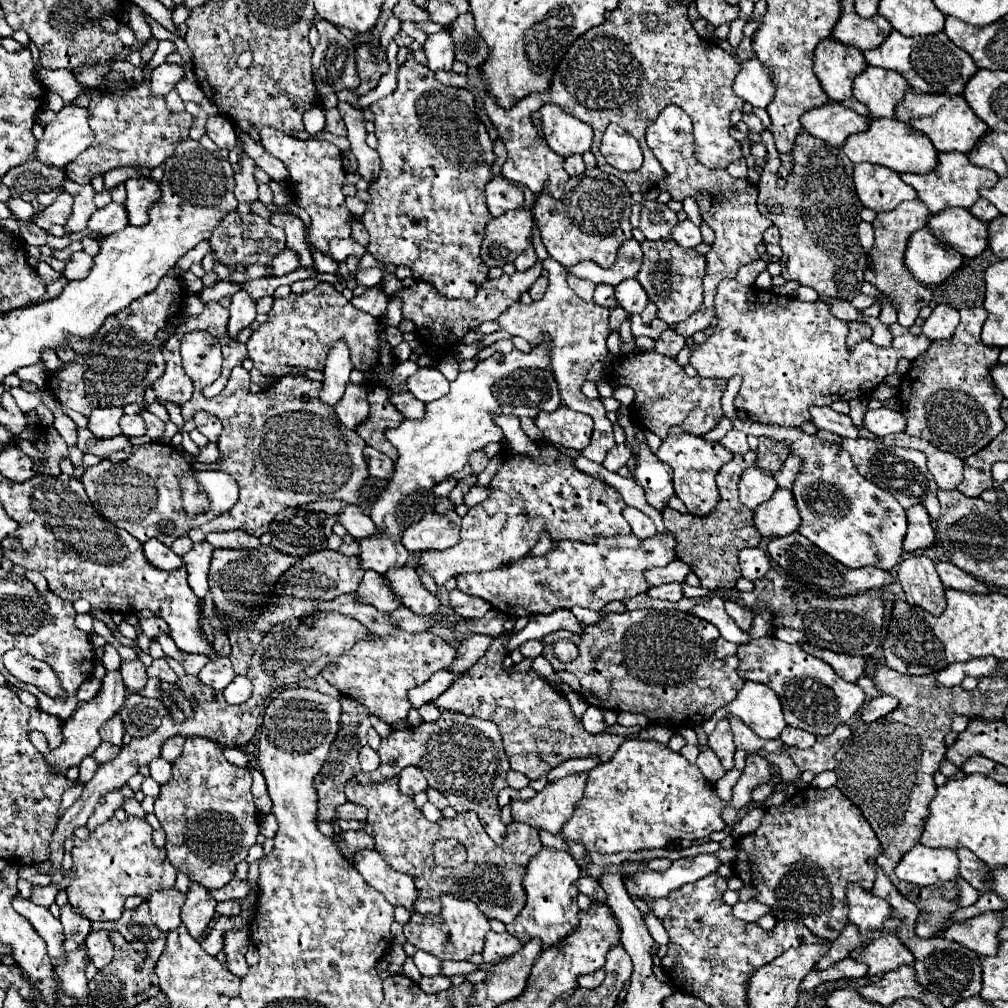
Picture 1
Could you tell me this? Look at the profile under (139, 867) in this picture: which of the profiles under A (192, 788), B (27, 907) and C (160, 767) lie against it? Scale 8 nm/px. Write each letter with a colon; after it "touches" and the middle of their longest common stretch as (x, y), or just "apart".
A: touches (169, 861)
B: touches (38, 904)
C: apart

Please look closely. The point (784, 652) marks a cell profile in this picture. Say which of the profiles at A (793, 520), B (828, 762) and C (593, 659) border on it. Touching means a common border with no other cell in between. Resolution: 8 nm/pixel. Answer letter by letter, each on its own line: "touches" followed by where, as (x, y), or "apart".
A: apart
B: touches (832, 731)
C: touches (739, 674)

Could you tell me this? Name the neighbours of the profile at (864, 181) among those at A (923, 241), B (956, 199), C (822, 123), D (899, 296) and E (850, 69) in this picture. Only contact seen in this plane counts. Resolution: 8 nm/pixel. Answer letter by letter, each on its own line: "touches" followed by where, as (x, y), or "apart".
A: apart
B: touches (908, 184)
C: apart
D: touches (897, 206)
E: apart

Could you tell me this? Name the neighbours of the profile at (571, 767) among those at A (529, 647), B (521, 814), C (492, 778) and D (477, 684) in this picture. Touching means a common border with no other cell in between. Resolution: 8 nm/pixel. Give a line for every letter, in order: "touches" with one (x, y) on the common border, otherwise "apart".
A: apart
B: touches (567, 775)
C: apart
D: touches (576, 757)

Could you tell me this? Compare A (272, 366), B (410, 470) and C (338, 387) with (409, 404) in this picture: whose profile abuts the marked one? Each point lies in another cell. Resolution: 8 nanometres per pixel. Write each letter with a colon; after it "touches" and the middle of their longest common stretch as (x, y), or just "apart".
A: touches (398, 393)
B: touches (420, 417)
C: apart

